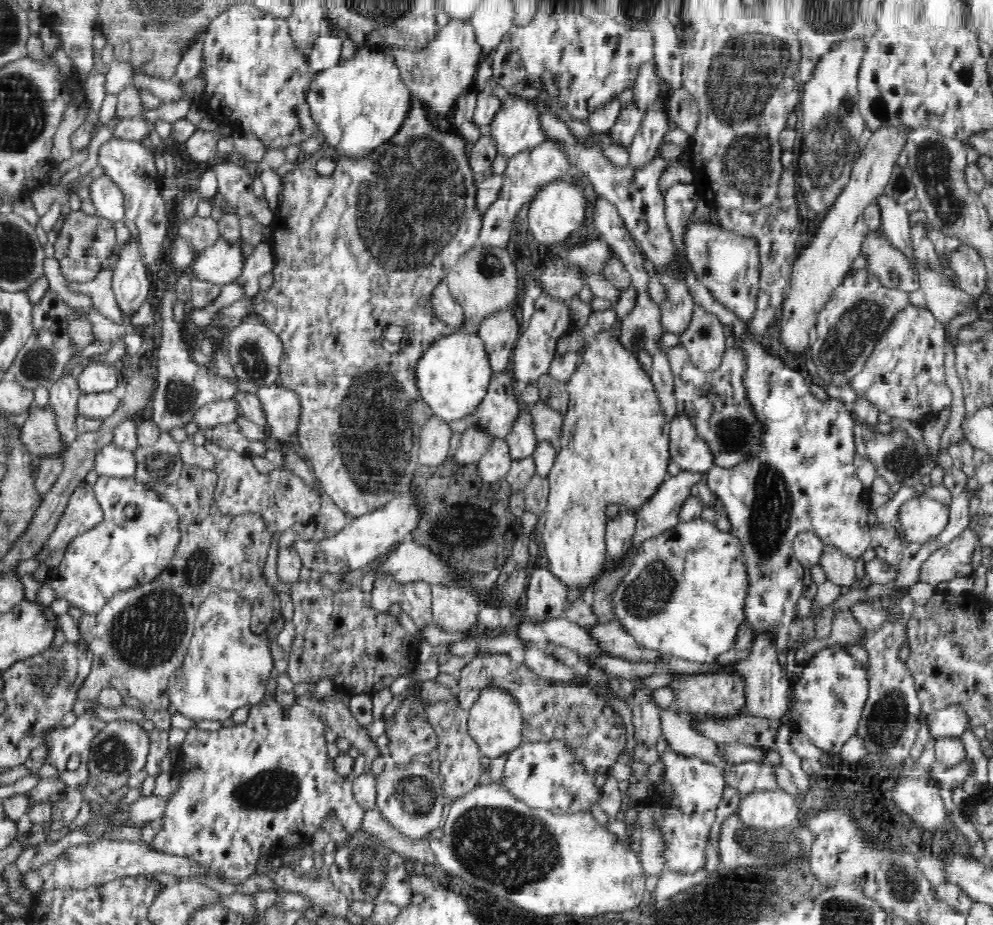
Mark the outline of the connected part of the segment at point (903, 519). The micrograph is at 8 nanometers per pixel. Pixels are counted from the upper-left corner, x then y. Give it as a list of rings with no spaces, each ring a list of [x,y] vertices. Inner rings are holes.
[[[914,496],[898,508],[898,524],[907,542],[923,543],[950,525],[949,507],[926,496]]]

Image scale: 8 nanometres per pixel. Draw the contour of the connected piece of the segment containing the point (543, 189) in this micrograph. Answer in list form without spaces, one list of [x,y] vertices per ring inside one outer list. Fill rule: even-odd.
[[[566,179],[544,183],[533,195],[528,206],[528,226],[538,244],[564,244],[564,238],[577,230],[585,219],[587,206],[583,190]],[[562,240],[562,242],[558,242]]]

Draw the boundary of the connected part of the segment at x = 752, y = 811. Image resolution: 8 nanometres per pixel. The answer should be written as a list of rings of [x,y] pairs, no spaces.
[[[781,788],[767,791],[756,791],[739,804],[737,809],[744,825],[773,834],[786,830],[798,818],[800,804],[794,795]]]

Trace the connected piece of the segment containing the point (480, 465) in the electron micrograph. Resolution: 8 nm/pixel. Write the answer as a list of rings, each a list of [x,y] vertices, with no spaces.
[[[494,438],[475,467],[482,482],[493,484],[505,481],[512,461],[505,439]]]

